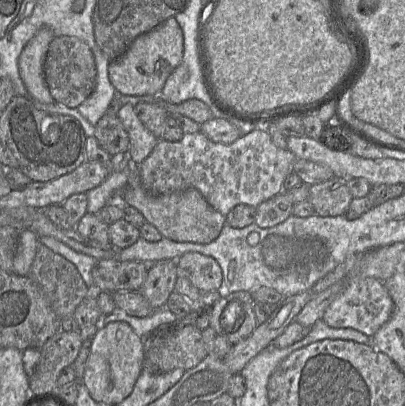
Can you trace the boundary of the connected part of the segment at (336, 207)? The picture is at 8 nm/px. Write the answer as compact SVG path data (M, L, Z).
M333 177L309 187L308 202L313 206L316 215L334 217L347 213L353 199L347 182L343 178Z

